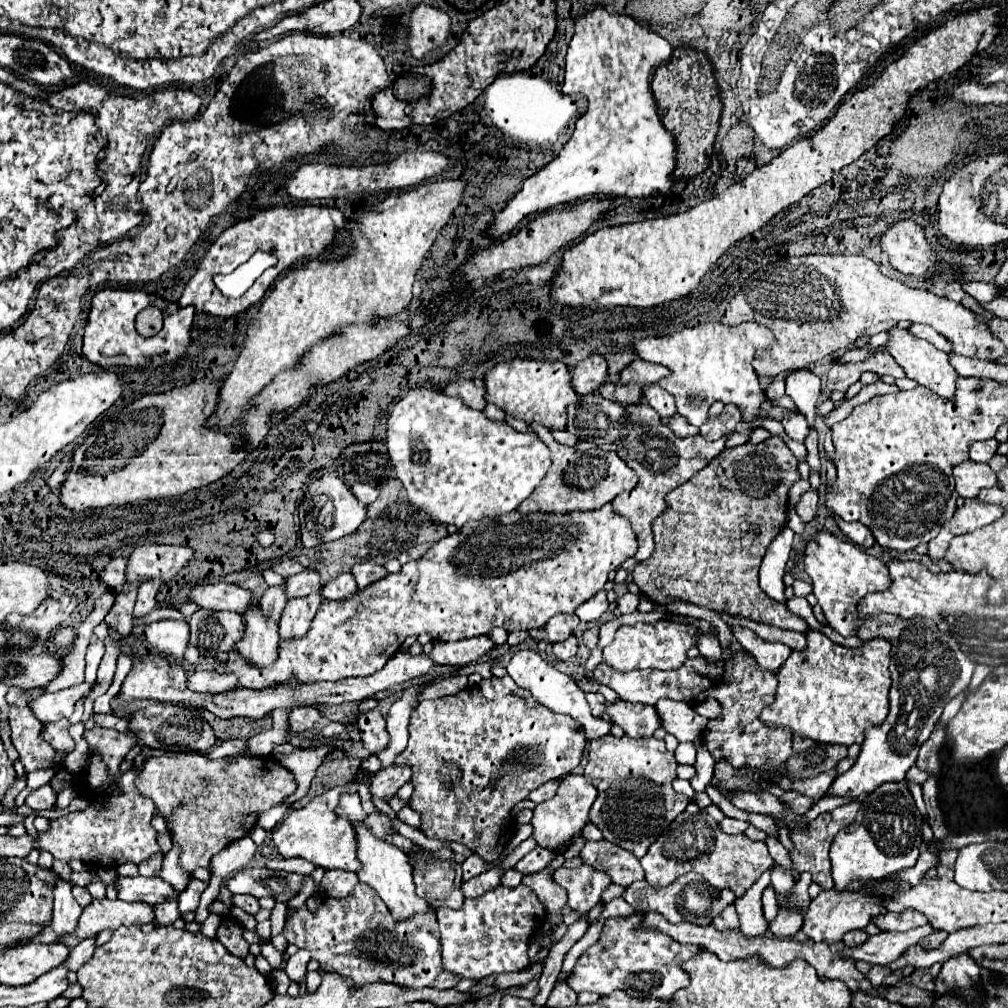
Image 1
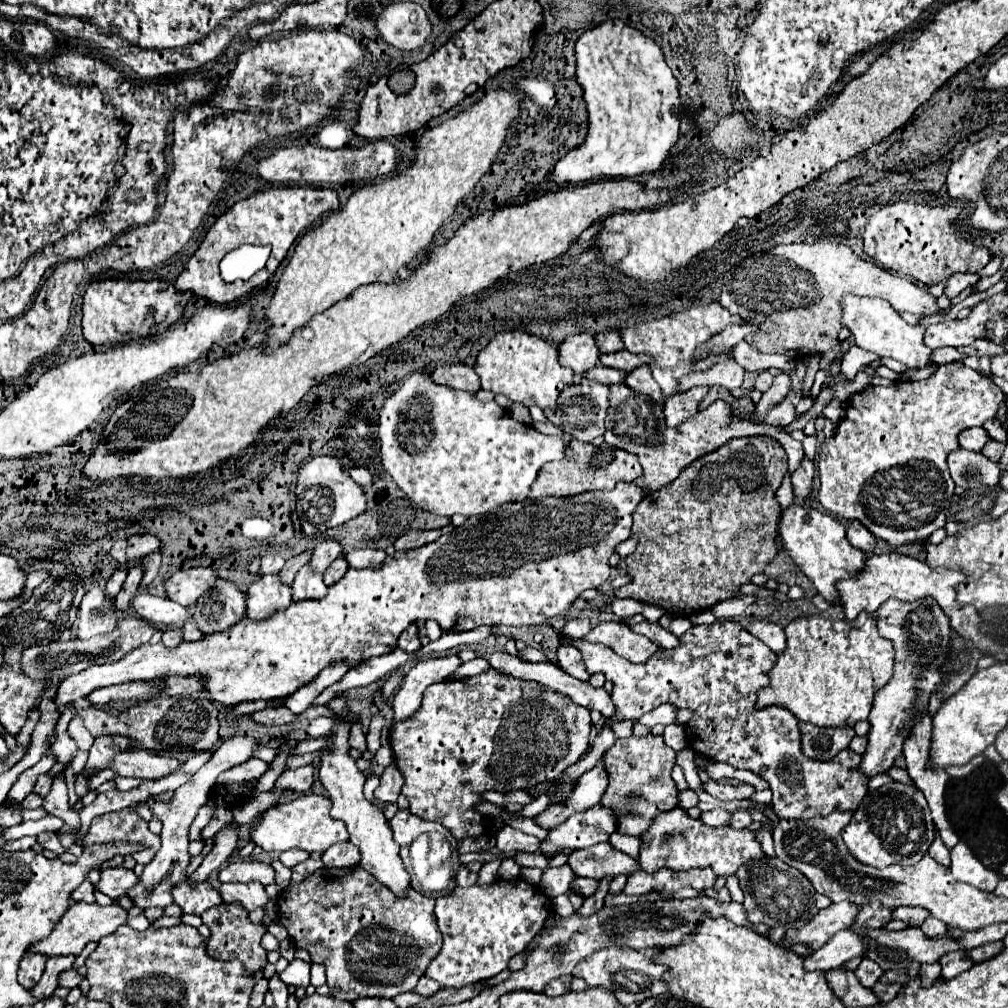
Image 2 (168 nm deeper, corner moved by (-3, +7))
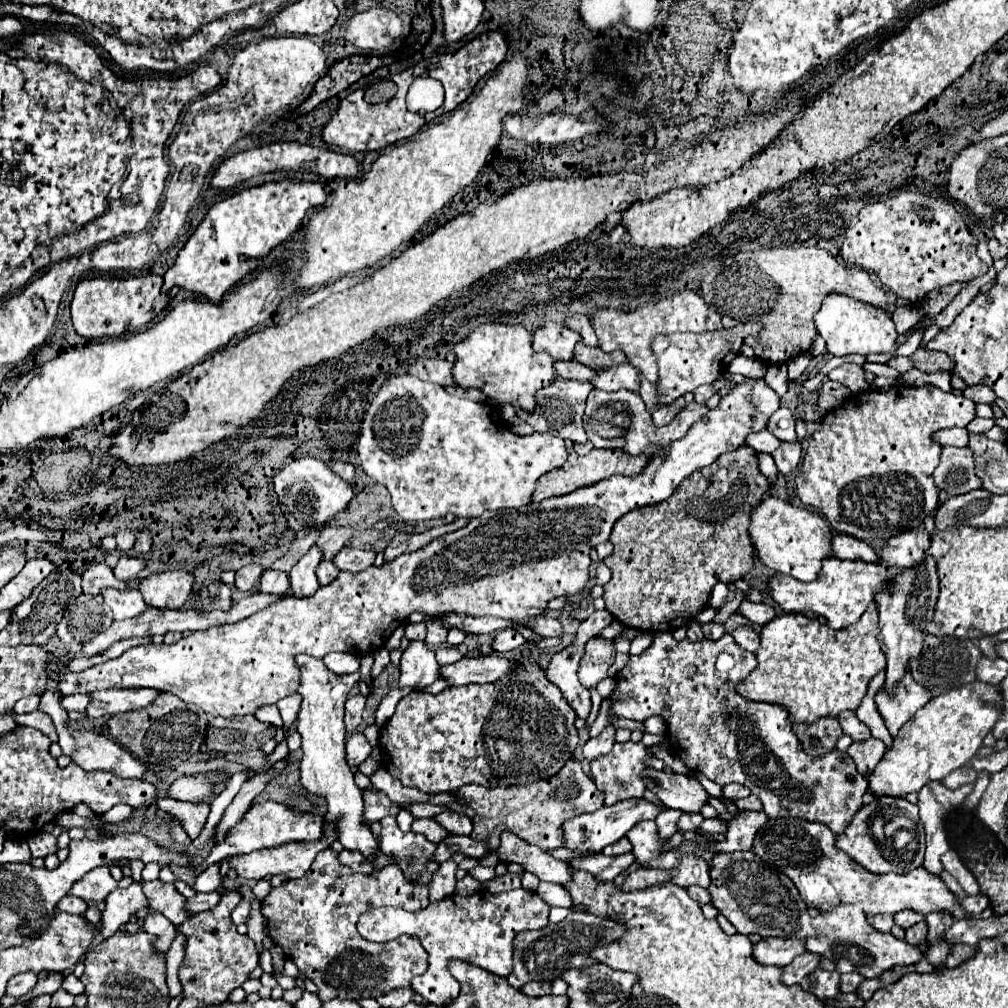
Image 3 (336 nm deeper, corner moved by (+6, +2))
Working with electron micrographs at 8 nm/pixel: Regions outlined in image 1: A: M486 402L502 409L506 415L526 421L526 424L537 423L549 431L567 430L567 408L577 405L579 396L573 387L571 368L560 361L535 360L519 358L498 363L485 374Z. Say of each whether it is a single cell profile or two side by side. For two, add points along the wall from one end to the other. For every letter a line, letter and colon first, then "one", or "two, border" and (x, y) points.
A: one

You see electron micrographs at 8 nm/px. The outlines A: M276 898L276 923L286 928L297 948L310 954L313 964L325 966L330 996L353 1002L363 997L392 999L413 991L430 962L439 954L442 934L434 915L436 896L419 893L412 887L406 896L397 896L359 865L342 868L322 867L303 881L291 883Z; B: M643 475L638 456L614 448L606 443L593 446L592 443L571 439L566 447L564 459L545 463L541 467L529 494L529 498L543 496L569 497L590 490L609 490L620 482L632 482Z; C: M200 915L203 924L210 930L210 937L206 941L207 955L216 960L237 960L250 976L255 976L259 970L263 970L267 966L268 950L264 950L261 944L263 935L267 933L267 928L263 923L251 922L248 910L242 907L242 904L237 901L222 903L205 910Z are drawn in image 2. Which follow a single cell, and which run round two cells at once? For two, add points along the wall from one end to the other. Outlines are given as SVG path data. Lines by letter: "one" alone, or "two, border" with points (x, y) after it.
A: one
B: one
C: one

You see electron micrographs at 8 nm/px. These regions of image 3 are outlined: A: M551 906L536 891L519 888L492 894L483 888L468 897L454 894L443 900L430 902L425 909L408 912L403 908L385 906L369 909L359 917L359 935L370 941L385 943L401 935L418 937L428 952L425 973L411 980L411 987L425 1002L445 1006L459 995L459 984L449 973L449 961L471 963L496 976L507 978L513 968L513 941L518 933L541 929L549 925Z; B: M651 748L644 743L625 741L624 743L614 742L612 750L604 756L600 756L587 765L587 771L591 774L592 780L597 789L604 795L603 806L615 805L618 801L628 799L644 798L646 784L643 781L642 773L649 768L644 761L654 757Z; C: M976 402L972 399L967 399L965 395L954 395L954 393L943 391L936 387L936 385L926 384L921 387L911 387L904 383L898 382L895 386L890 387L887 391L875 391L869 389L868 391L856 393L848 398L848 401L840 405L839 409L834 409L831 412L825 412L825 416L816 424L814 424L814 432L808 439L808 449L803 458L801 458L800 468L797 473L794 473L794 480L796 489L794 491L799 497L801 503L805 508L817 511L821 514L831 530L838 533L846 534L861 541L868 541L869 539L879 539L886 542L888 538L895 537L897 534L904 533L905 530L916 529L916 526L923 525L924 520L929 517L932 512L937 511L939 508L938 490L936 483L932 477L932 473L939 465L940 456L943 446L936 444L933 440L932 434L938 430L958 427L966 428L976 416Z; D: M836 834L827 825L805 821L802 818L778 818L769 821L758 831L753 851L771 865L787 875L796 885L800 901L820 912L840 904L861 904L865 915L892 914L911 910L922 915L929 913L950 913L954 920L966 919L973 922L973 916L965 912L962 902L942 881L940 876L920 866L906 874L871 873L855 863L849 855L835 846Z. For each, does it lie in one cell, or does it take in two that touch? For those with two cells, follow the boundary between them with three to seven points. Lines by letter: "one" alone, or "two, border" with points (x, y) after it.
A: one
B: one
C: one
D: one

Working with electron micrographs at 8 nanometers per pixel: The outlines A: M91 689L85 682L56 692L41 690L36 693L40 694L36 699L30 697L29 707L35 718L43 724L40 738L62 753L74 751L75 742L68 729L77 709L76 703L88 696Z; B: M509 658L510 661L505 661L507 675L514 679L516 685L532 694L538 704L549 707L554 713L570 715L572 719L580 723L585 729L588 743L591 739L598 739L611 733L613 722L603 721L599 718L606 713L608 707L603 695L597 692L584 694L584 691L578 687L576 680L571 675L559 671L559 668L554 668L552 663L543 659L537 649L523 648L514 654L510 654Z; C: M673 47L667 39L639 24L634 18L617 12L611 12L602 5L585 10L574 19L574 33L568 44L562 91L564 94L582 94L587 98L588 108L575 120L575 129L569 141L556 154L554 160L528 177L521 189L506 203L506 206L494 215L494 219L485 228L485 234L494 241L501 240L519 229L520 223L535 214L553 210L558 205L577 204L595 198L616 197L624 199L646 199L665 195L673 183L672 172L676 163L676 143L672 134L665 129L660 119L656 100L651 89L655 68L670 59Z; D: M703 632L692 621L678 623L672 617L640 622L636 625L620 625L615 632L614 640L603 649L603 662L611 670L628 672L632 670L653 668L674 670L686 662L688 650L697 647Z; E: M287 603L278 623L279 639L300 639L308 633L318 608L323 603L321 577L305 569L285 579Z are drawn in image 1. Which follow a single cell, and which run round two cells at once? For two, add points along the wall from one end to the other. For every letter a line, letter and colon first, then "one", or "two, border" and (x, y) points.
A: two, border (71, 719), (63, 717), (43, 724)
B: two, border (585, 694), (584, 696), (591, 714), (598, 718)
C: one
D: one
E: two, border (320, 592), (315, 591), (305, 596), (289, 598), (287, 600)

